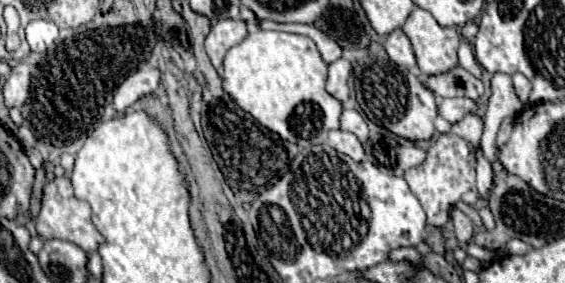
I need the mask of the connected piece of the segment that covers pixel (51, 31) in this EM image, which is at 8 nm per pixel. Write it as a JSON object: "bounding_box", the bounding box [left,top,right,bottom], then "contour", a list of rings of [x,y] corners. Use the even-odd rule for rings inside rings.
{"bounding_box":[25,19,59,51],"contour":[[[37,19],[33,23],[27,25],[25,29],[27,33],[27,43],[31,47],[31,51],[47,51],[55,45],[55,39],[59,35],[59,29],[53,21],[47,21],[47,19]]]}

